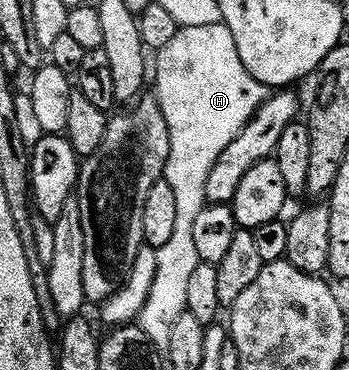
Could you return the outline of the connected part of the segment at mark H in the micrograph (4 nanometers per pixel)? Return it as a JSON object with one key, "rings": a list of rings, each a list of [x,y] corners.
{"rings":[[[223,23],[209,26],[182,26],[179,29],[177,42],[172,44],[169,54],[159,54],[153,60],[153,80],[155,76],[155,101],[161,106],[161,114],[165,116],[165,126],[169,132],[169,158],[165,162],[163,179],[169,182],[175,196],[177,215],[173,225],[173,235],[165,246],[155,249],[157,258],[157,274],[153,274],[153,286],[149,286],[149,298],[145,298],[145,306],[141,306],[137,323],[149,338],[156,350],[165,350],[169,346],[169,333],[173,331],[173,322],[181,313],[186,312],[188,279],[192,271],[201,263],[197,258],[197,249],[193,246],[193,221],[201,214],[205,198],[205,178],[213,162],[217,162],[217,154],[237,138],[243,127],[251,120],[251,115],[258,110],[265,99],[265,86],[249,70],[245,70],[245,62],[241,62],[241,54],[237,54],[237,42],[233,42],[233,34]]]}

